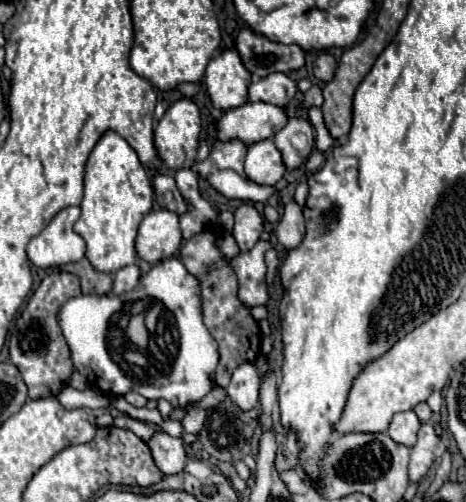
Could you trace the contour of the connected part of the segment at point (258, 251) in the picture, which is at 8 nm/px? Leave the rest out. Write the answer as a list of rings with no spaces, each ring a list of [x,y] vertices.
[[[259,241],[249,253],[231,259],[231,265],[239,279],[239,299],[247,307],[269,303],[269,289],[265,281],[265,273],[267,273],[265,251],[267,249],[271,249],[271,243]]]

